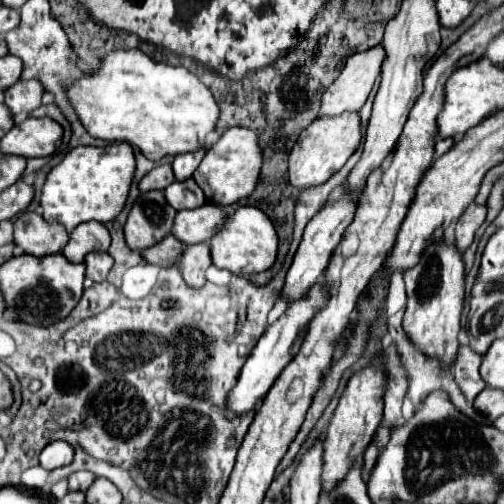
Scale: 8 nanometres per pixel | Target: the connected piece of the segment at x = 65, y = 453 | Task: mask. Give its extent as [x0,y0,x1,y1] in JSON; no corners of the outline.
[39,440,73,470]

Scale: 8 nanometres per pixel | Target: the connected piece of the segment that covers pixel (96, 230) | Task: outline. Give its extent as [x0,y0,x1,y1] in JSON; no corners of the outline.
[61,222,111,262]

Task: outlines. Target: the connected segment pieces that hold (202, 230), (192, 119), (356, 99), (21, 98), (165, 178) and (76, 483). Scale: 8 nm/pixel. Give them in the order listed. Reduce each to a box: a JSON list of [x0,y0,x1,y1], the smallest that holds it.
[[171,204,225,244],[65,48,219,160],[317,46,385,118],[5,80,43,116],[139,164,175,192],[67,470,95,490]]

